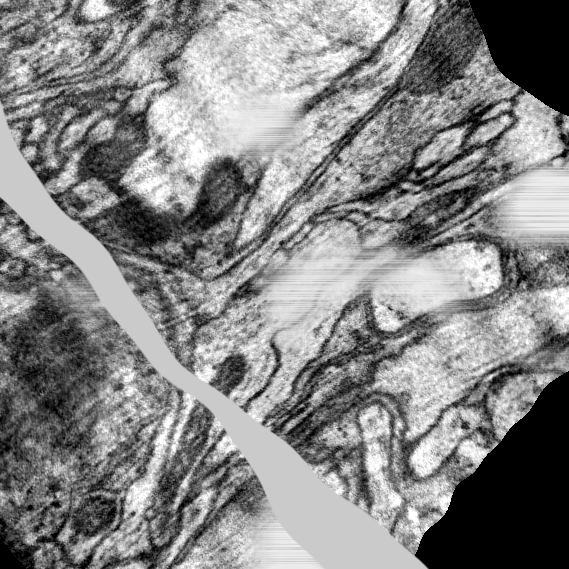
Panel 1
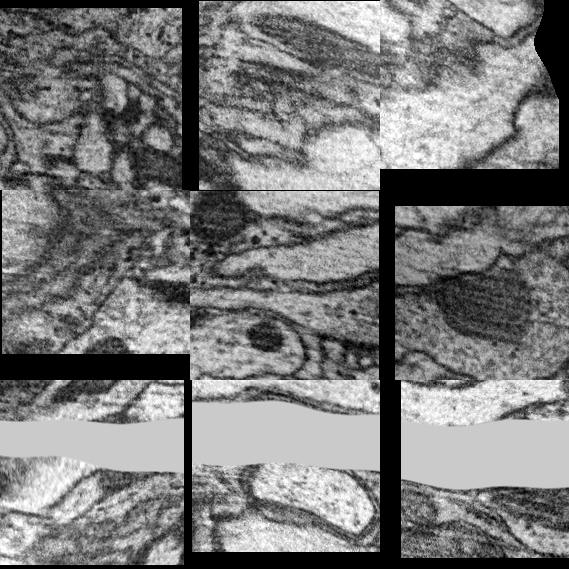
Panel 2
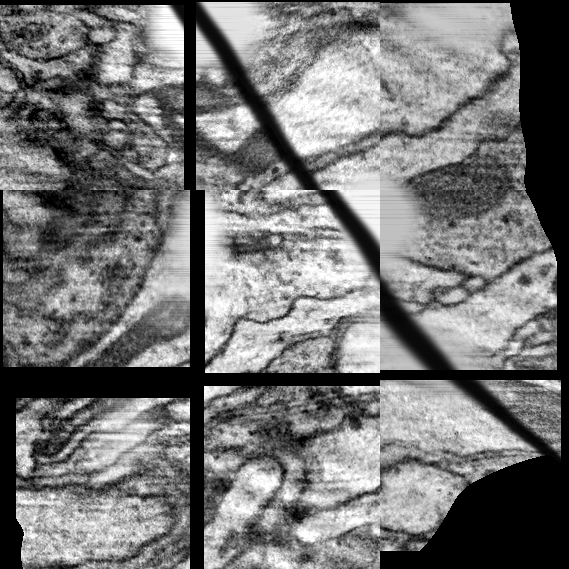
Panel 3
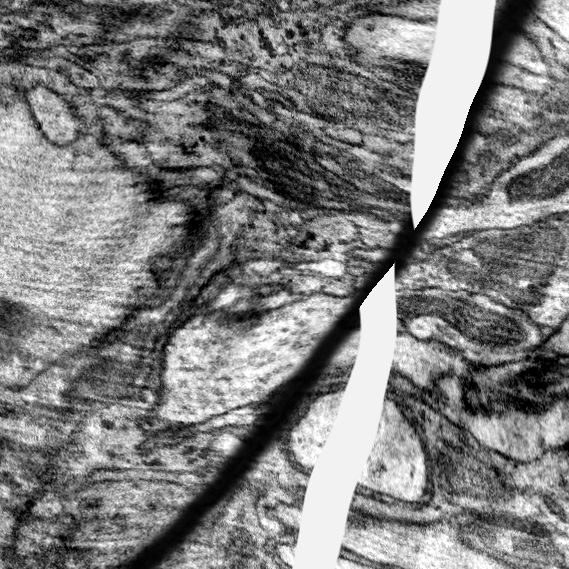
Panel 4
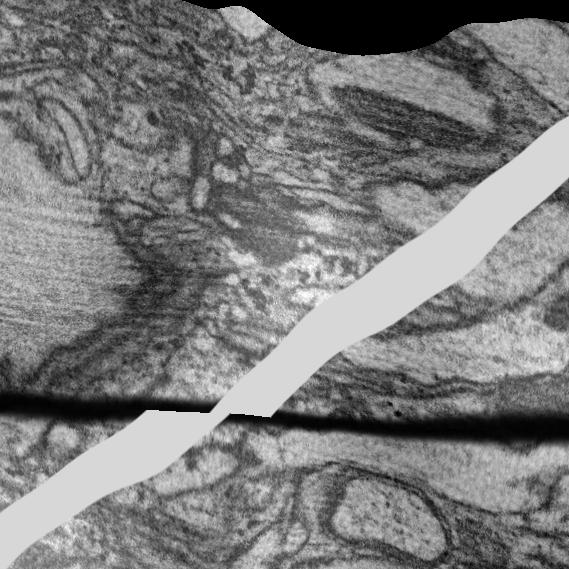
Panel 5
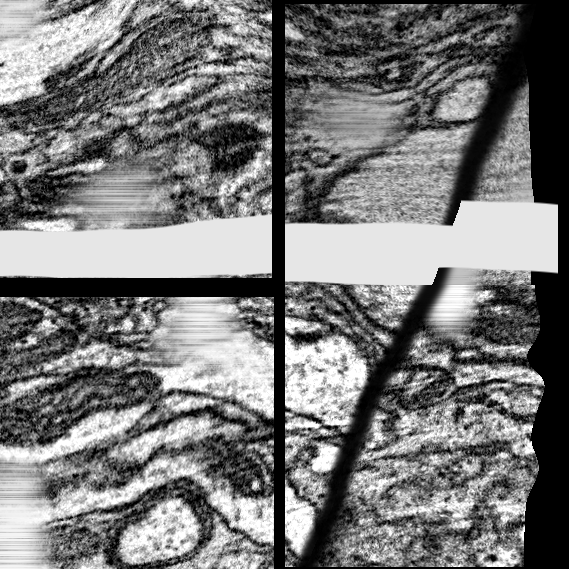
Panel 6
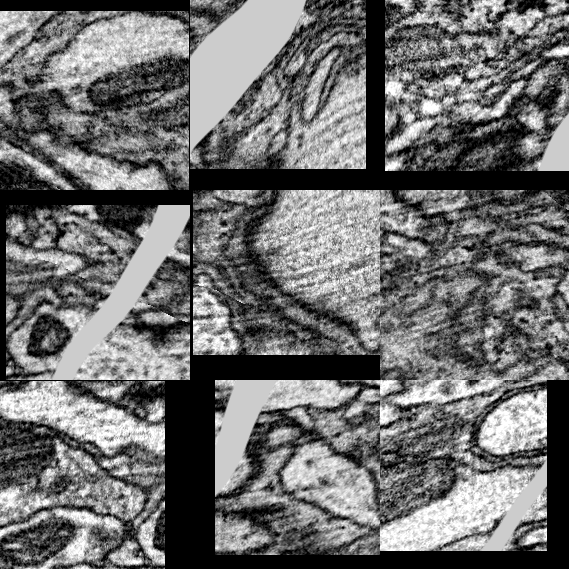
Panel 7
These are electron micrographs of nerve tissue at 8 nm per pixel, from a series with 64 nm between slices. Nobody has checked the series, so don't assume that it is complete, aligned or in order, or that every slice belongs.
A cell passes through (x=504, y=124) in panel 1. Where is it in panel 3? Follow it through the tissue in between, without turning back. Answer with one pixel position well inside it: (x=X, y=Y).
(x=444, y=298)

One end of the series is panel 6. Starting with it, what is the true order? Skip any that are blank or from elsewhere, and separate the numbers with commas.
6, 4, 7, 5, 2, 3, 1

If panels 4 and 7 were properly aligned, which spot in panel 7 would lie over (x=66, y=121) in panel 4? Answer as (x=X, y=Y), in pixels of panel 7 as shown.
(x=301, y=103)

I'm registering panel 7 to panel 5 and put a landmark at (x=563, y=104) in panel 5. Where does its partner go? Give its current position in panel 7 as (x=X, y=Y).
(x=7, y=50)

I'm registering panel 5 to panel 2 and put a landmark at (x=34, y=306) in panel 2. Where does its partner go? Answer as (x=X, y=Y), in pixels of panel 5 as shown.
(x=85, y=365)

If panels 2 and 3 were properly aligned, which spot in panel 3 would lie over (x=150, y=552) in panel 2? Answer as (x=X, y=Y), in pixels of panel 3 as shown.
(x=244, y=465)

